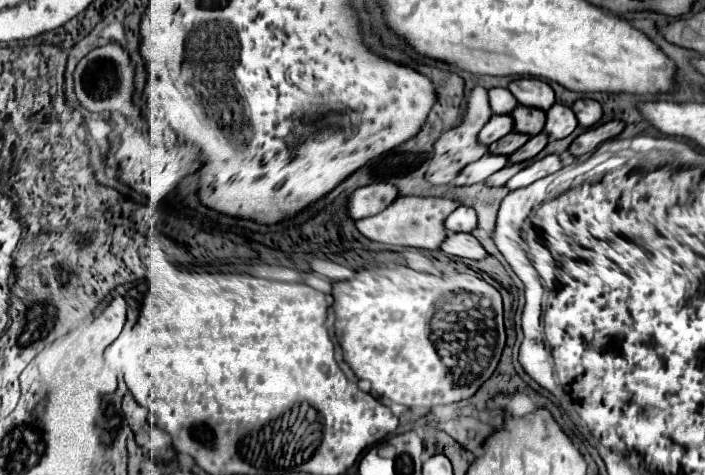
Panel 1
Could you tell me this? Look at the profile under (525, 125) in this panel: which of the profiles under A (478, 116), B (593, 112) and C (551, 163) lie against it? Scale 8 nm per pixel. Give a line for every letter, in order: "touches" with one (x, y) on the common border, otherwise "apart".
A: apart
B: apart
C: apart

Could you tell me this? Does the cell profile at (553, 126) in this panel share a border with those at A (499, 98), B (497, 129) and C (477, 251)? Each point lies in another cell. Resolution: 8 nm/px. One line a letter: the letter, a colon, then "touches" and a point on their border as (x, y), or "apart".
A: apart
B: apart
C: apart

